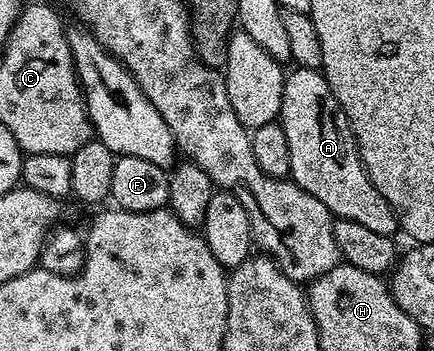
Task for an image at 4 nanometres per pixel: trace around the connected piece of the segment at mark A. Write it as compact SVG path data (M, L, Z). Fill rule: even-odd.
M297 66L293 68L293 71L290 69L286 73L279 121L283 132L287 132L287 144L291 147L289 178L296 186L303 188L303 192L311 192L311 196L315 196L315 200L319 200L319 204L323 204L329 209L334 219L355 220L355 224L363 224L366 228L371 228L371 232L380 234L393 236L398 233L397 213L387 204L387 200L383 200L383 196L377 191L375 184L371 184L365 166L361 163L361 157L357 151L357 141L353 130L349 127L345 109L331 92L331 88L320 70Z

